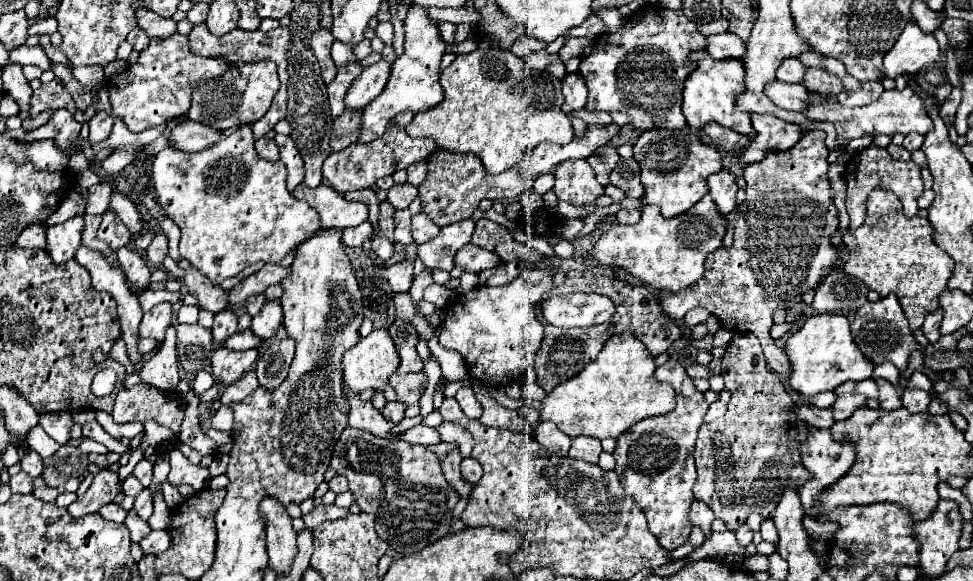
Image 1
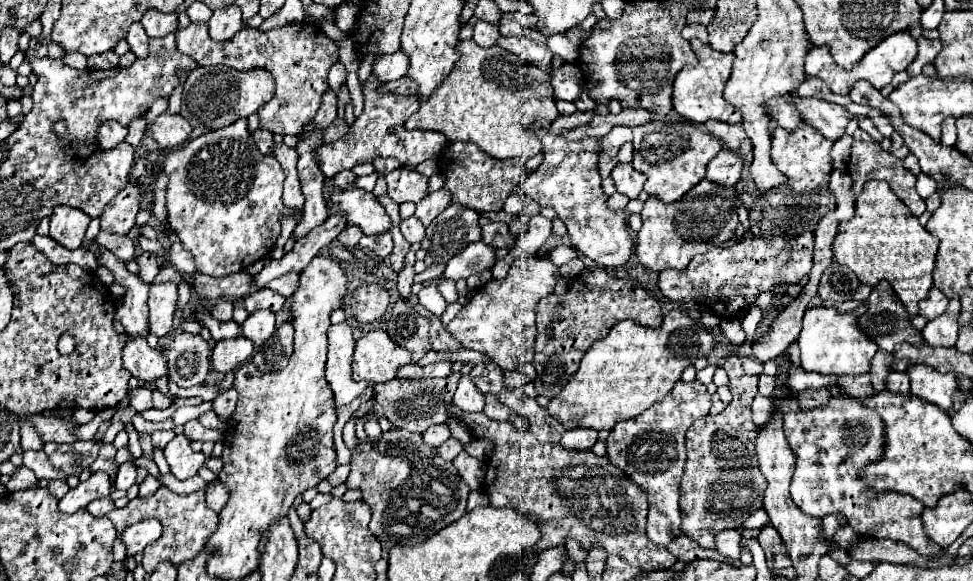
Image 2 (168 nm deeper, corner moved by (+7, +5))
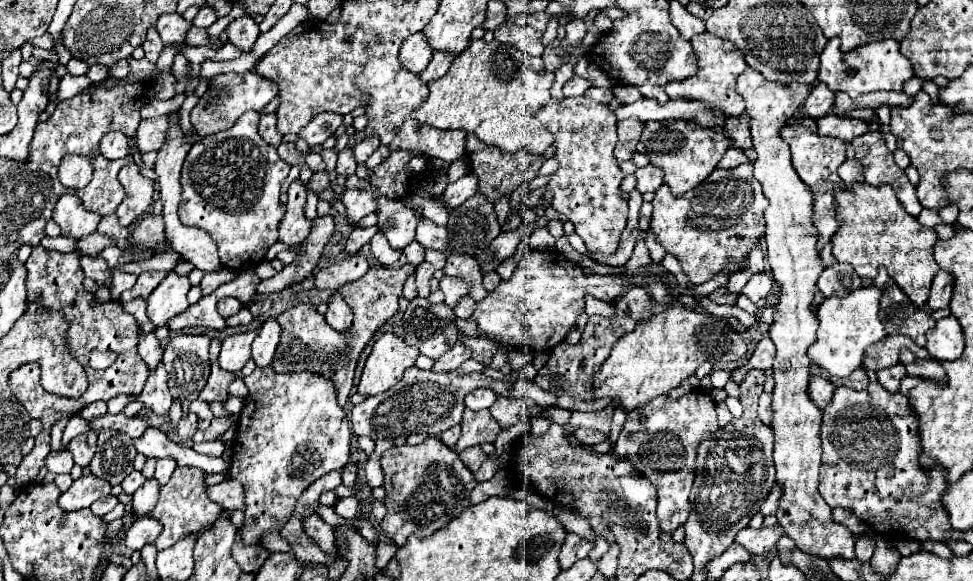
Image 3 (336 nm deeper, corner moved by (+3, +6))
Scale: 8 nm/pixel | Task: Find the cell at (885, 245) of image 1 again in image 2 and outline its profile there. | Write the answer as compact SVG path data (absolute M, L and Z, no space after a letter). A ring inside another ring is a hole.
M872 180L856 198L856 214L848 222L838 224L838 234L832 244L834 262L848 266L862 284L876 286L882 278L888 280L906 306L910 318L918 314L918 302L932 288L932 270L938 250L934 238L916 216L906 210L904 202L890 190L888 182Z

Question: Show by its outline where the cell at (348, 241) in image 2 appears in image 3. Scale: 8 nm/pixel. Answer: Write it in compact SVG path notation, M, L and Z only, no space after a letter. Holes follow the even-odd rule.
M354 227L354 231L350 233L350 237L348 237L348 241L346 241L346 253L350 253L350 255L356 255L358 251L360 251L360 247L362 245L366 245L370 239L372 239L372 235L378 231L378 227L366 227L366 229L360 229L360 227Z

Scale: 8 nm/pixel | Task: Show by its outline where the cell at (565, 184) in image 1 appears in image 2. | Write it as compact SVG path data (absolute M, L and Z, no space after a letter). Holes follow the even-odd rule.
M594 110L588 112L574 112L572 116L560 116L554 122L540 120L541 128L535 133L543 144L544 159L540 168L528 174L524 184L524 194L536 200L540 206L552 206L560 220L568 228L570 246L582 252L586 258L596 262L598 266L606 268L620 268L626 266L632 252L634 240L628 230L628 216L624 210L610 210L606 206L608 196L602 192L602 178L598 172L598 138L584 138L584 140L566 140L564 132L574 130L578 126L590 124Z

